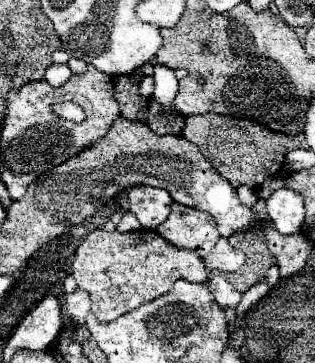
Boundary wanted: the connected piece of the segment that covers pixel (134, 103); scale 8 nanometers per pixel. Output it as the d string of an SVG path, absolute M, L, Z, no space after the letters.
M129 75L115 77L113 97L119 103L123 117L127 117L131 121L145 123L157 135L177 135L177 137L181 135L183 125L185 125L185 117L175 107L171 107L173 109L173 121L165 123L161 105L153 97L139 95L137 83L131 81Z

